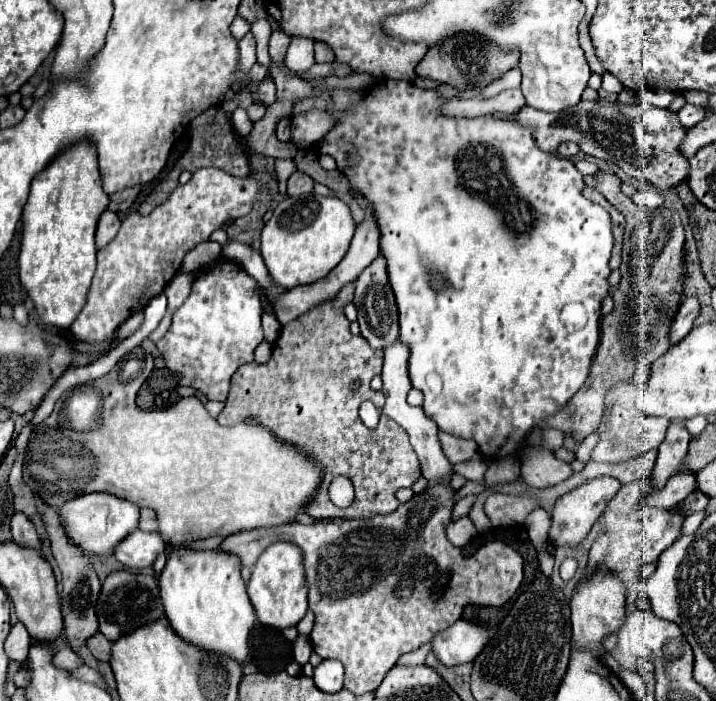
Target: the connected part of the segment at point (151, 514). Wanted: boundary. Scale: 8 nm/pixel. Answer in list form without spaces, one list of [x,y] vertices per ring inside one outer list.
[[[142,508],[140,530],[144,530],[144,532],[154,532],[154,530],[158,530],[158,518],[156,518],[156,512],[154,512],[152,508]]]

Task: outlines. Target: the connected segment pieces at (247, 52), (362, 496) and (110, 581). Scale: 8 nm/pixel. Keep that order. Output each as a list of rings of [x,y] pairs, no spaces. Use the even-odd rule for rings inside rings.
[[[248,32],[240,44],[238,44],[238,50],[240,50],[240,66],[242,70],[250,70],[256,62],[256,38],[252,32]]]
[[[346,284],[336,298],[322,302],[320,306],[314,306],[308,310],[308,314],[302,314],[292,324],[284,326],[280,338],[274,344],[272,358],[266,364],[244,364],[234,376],[230,394],[226,400],[226,408],[220,412],[218,422],[224,426],[232,426],[240,420],[254,418],[258,424],[270,428],[276,438],[282,438],[284,442],[294,444],[298,450],[312,454],[314,460],[324,470],[324,480],[320,484],[320,490],[316,492],[314,500],[308,504],[306,514],[314,516],[316,520],[332,520],[332,518],[370,518],[376,514],[390,514],[398,508],[396,492],[400,488],[412,486],[422,474],[420,464],[416,458],[416,452],[412,450],[412,444],[408,440],[408,432],[392,422],[388,416],[380,416],[380,424],[370,430],[362,424],[356,410],[364,400],[372,400],[378,408],[384,406],[384,392],[374,392],[370,388],[370,380],[376,372],[370,372],[372,368],[382,368],[382,350],[372,350],[368,342],[364,342],[362,336],[352,336],[350,332],[350,320],[344,316],[344,306],[352,300],[354,284]],[[358,378],[362,384],[358,390],[350,390],[350,382]],[[336,476],[348,476],[356,498],[348,508],[338,508],[328,498],[328,486]]]
[[[128,570],[112,572],[102,586],[96,614],[98,614],[98,622],[100,622],[100,632],[110,642],[116,642],[124,634],[130,634],[132,630],[136,630],[140,626],[162,620],[164,618],[164,606],[160,600],[160,590],[158,590],[156,578],[144,576],[144,574],[134,574]]]

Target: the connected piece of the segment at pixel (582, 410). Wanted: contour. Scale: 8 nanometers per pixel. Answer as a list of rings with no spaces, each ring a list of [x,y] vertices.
[[[600,172],[596,176],[586,176],[586,186],[596,188],[604,198],[618,208],[626,218],[624,230],[624,250],[620,266],[620,284],[614,290],[614,310],[602,318],[600,342],[590,364],[590,374],[582,388],[568,400],[568,404],[546,420],[548,426],[556,426],[562,432],[568,432],[574,440],[586,438],[596,432],[600,418],[604,414],[604,398],[616,382],[630,380],[636,372],[636,356],[640,354],[640,334],[642,334],[642,354],[650,350],[650,360],[668,352],[670,328],[676,310],[682,304],[682,290],[686,280],[686,258],[684,258],[684,226],[680,216],[670,208],[646,210],[640,208],[632,198],[624,196],[620,178],[612,172]]]

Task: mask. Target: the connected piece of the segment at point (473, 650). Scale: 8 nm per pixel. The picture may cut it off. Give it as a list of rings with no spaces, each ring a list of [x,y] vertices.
[[[458,620],[432,638],[432,652],[444,666],[458,666],[472,662],[482,652],[486,640],[488,630],[484,626]]]

